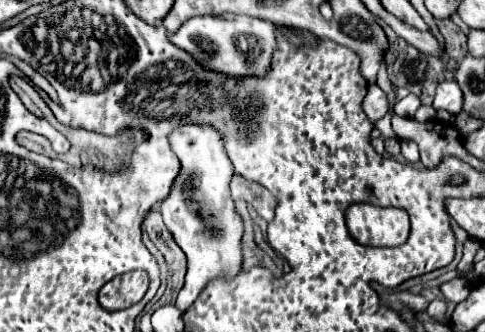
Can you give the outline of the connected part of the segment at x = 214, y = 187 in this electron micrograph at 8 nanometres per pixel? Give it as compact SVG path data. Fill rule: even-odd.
M181 126L169 136L169 142L183 168L159 210L167 230L173 234L173 240L187 256L185 284L175 300L175 306L185 312L209 280L221 276L231 278L241 270L243 224L229 194L233 166L223 150L221 134L211 126Z

